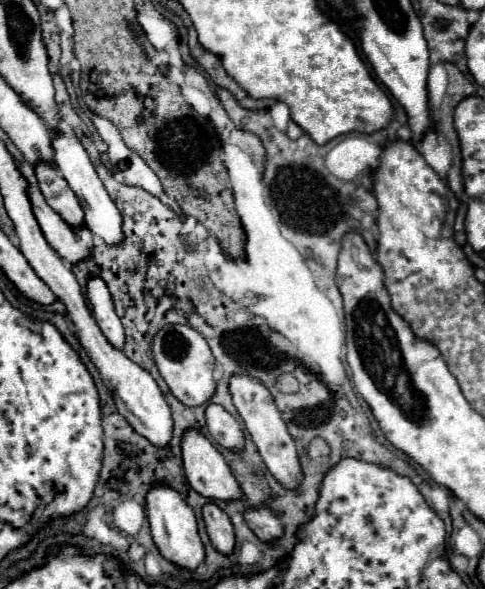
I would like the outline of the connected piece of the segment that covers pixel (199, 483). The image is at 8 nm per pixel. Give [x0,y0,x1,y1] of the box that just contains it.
[181,429,241,499]

